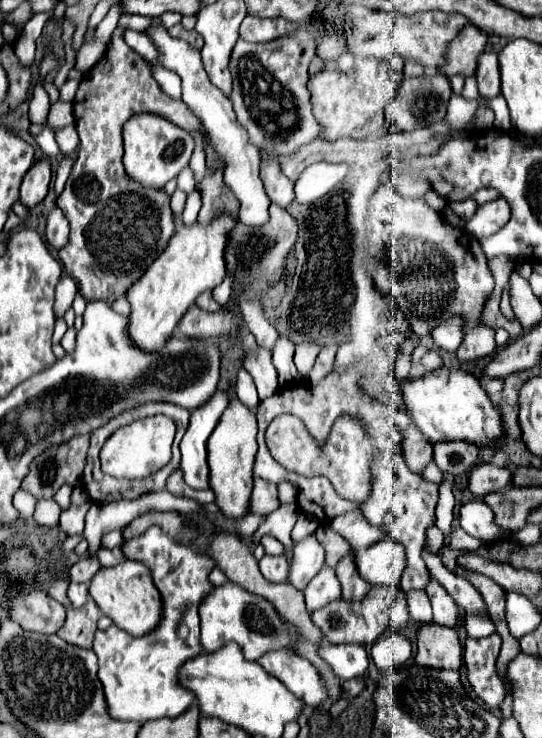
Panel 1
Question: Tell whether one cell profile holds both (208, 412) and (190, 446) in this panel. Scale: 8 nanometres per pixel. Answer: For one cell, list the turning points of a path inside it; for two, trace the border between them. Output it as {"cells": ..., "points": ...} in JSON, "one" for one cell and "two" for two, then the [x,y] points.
{"cells":"one","points":[[198,432],[188,443]]}

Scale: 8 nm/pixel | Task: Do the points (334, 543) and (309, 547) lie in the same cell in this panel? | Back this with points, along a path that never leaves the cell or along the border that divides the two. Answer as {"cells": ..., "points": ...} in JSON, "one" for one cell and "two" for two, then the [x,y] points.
{"cells":"two","points":[[314,535],[321,542],[321,545],[324,545],[326,553],[326,564]]}

